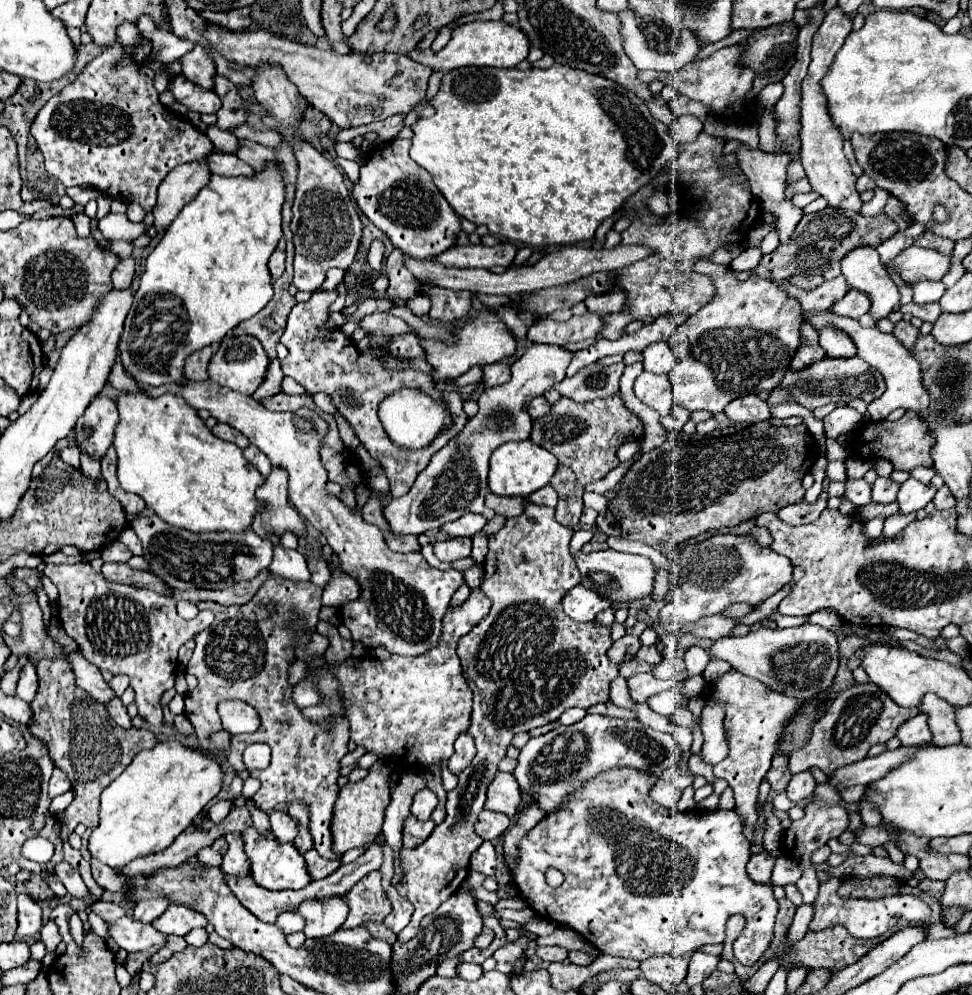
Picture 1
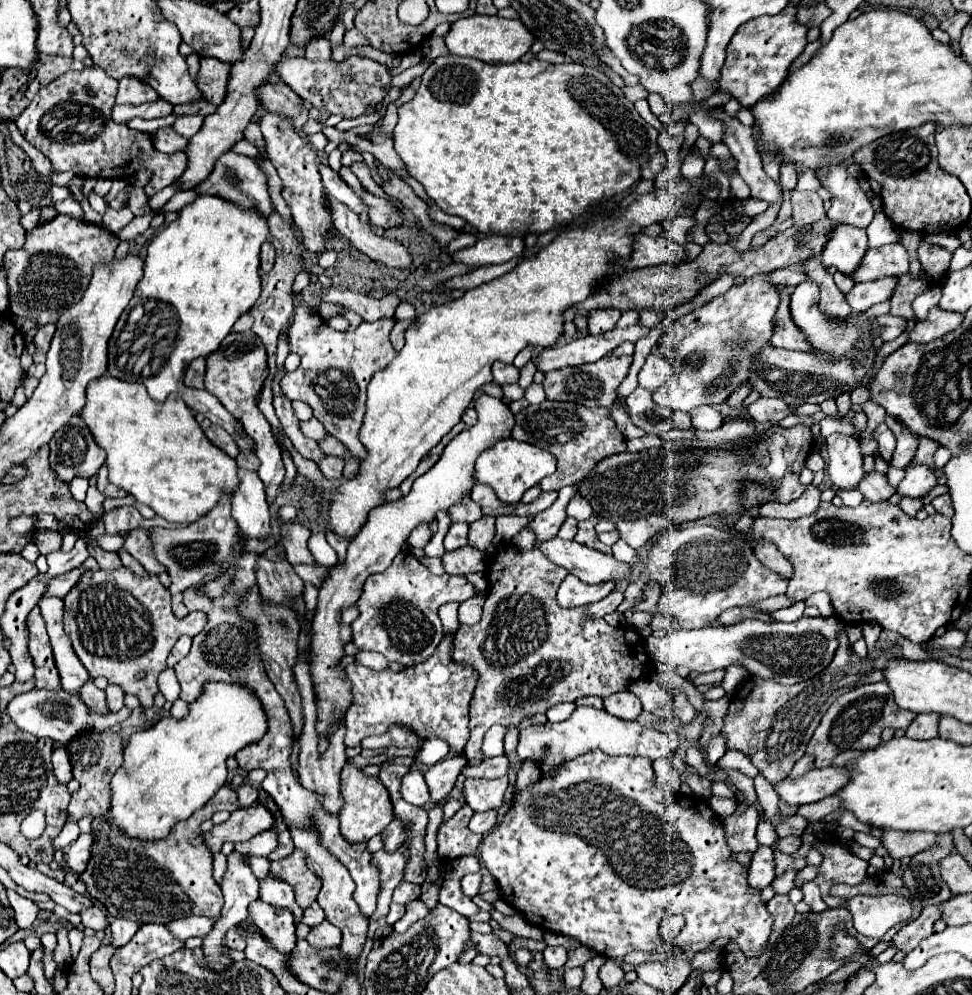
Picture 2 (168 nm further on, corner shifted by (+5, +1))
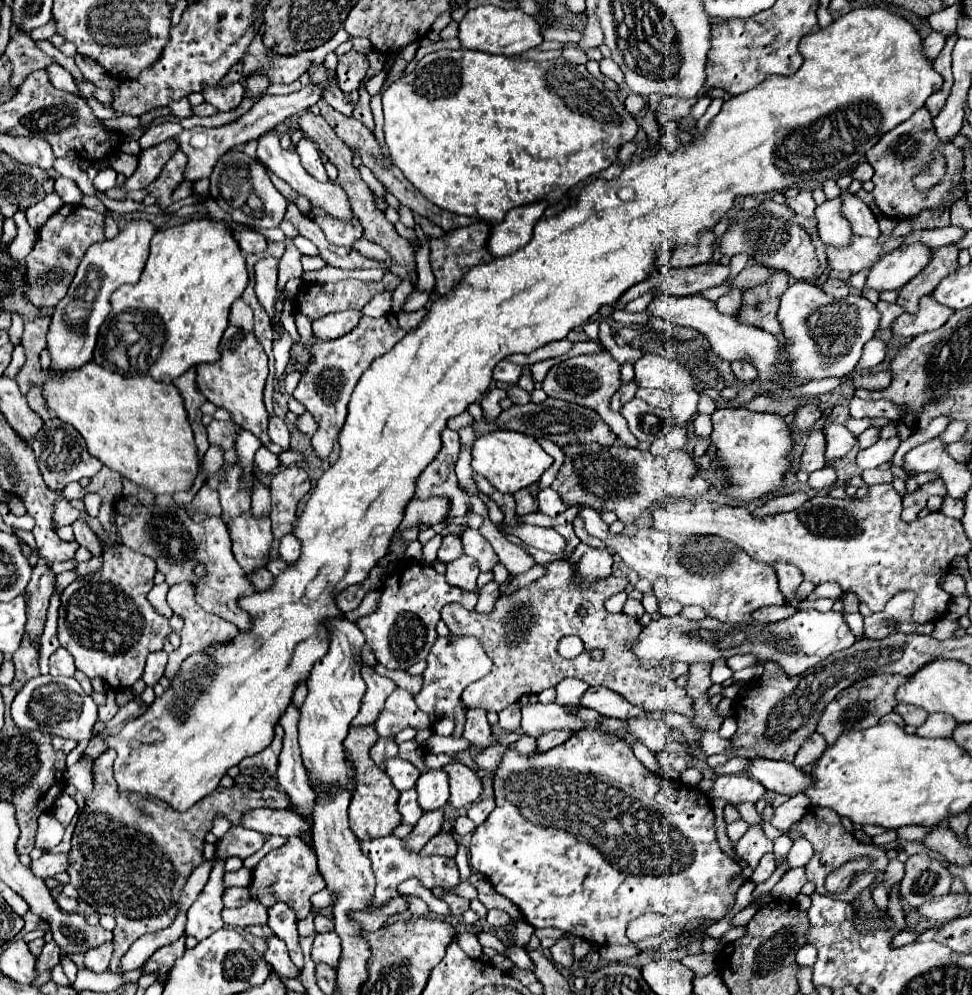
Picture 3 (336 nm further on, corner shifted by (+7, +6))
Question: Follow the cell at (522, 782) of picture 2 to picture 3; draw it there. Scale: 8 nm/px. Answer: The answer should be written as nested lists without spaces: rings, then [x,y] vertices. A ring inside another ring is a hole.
[[[547,732],[543,736],[537,738],[537,750],[535,752],[545,752],[545,750],[551,750],[559,744],[563,744],[571,734],[569,732]]]

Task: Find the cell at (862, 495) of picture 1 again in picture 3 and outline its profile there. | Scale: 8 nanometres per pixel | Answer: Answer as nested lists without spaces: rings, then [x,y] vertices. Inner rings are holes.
[[[831,424],[825,430],[825,442],[827,442],[825,457],[832,461],[835,458],[845,458],[845,454],[851,452],[851,448],[855,446],[855,436],[845,426]]]

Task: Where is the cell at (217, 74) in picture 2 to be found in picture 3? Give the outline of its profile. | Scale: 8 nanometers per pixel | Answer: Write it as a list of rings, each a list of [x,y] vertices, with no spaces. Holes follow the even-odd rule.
[[[235,82],[227,88],[221,88],[221,86],[205,86],[203,90],[203,96],[205,96],[205,102],[213,104],[217,110],[223,110],[223,112],[229,112],[229,110],[235,110],[243,96],[245,96],[245,88],[241,82]]]

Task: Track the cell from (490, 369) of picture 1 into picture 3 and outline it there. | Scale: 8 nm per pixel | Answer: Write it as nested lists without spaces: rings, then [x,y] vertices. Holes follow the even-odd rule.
[[[501,360],[495,370],[493,370],[493,378],[499,382],[507,382],[507,384],[517,384],[519,376],[521,376],[521,366],[509,362],[509,360]]]

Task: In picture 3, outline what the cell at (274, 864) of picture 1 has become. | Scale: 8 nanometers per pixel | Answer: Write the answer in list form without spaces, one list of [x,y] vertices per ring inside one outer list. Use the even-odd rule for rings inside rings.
[[[275,902],[269,908],[269,928],[279,938],[285,940],[293,964],[301,970],[303,968],[303,952],[301,952],[301,946],[299,946],[297,916],[293,914],[293,908],[291,906],[285,906],[285,902]]]

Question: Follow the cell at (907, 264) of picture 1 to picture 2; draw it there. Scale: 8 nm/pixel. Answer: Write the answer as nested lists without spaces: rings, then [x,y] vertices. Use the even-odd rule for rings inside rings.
[[[901,243],[883,245],[879,249],[867,249],[863,263],[849,275],[855,283],[875,281],[881,277],[901,277],[909,271],[909,253]]]

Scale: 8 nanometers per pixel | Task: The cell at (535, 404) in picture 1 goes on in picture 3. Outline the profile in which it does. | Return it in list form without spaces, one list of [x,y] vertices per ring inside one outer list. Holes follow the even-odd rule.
[[[519,386],[509,388],[507,396],[513,400],[513,404],[529,404],[529,402],[531,402],[531,394],[529,394],[529,392],[525,392],[525,390],[521,390]]]

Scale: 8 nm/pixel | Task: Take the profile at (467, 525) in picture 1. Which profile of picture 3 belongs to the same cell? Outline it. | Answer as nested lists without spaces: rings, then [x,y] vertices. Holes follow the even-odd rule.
[[[449,534],[449,536],[445,536],[443,538],[443,544],[439,549],[439,560],[441,562],[451,562],[453,558],[459,558],[463,554],[463,542],[461,542],[461,538],[459,536],[455,536],[455,534]]]

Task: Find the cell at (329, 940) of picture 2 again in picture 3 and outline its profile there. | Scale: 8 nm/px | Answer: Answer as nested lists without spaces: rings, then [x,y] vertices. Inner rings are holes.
[[[335,930],[331,932],[317,932],[313,940],[311,956],[315,962],[325,962],[329,966],[335,966],[341,956],[341,938]]]

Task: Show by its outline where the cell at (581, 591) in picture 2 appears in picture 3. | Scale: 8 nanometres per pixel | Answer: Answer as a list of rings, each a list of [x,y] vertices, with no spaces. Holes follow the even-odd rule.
[[[579,544],[571,552],[569,562],[575,568],[571,582],[579,588],[591,586],[601,578],[609,578],[613,572],[613,556],[607,550],[597,550],[587,544]]]

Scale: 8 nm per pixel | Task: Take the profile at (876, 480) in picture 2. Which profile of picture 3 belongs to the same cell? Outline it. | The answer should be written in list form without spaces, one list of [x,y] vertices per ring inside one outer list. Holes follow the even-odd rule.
[[[873,468],[873,470],[865,470],[861,474],[863,482],[867,486],[875,486],[875,484],[891,484],[893,482],[893,474],[891,470],[881,470],[881,468]]]

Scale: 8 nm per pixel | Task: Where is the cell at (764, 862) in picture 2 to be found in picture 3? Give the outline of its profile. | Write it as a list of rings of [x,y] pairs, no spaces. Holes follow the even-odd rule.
[[[765,854],[763,858],[761,858],[761,862],[757,864],[757,868],[753,870],[753,874],[751,874],[751,882],[755,882],[755,884],[759,884],[759,882],[765,882],[771,874],[773,874],[773,870],[775,870],[775,854]]]

